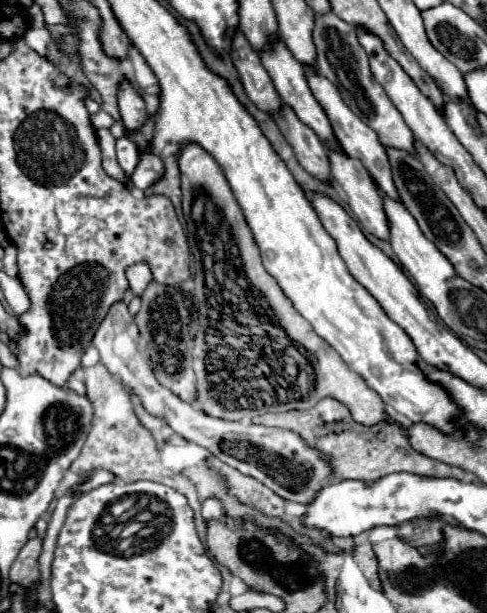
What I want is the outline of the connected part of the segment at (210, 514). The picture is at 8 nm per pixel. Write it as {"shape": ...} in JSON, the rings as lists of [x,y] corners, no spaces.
{"shape":[[[208,499],[208,501],[202,505],[202,517],[204,517],[206,523],[216,521],[216,519],[222,519],[224,515],[222,515],[222,505],[220,505],[220,501]]]}

